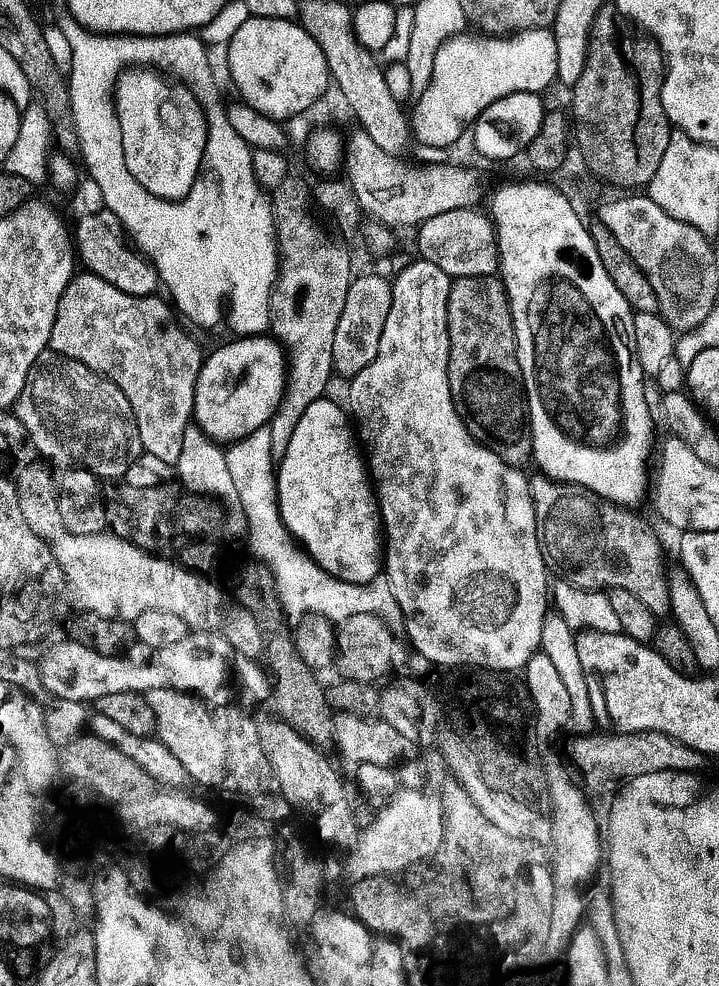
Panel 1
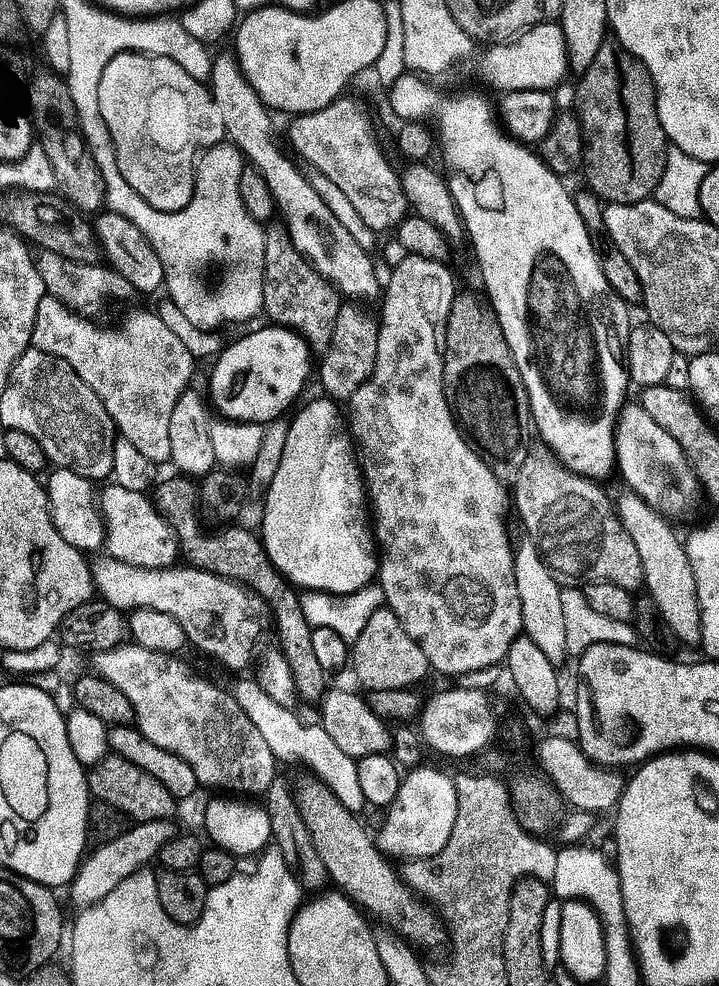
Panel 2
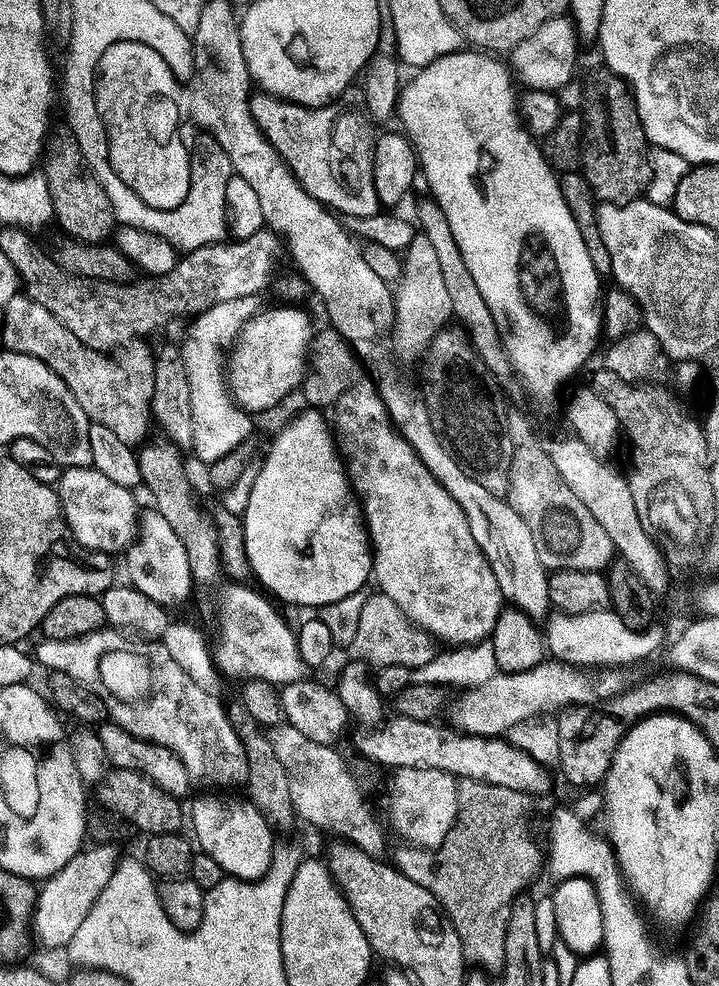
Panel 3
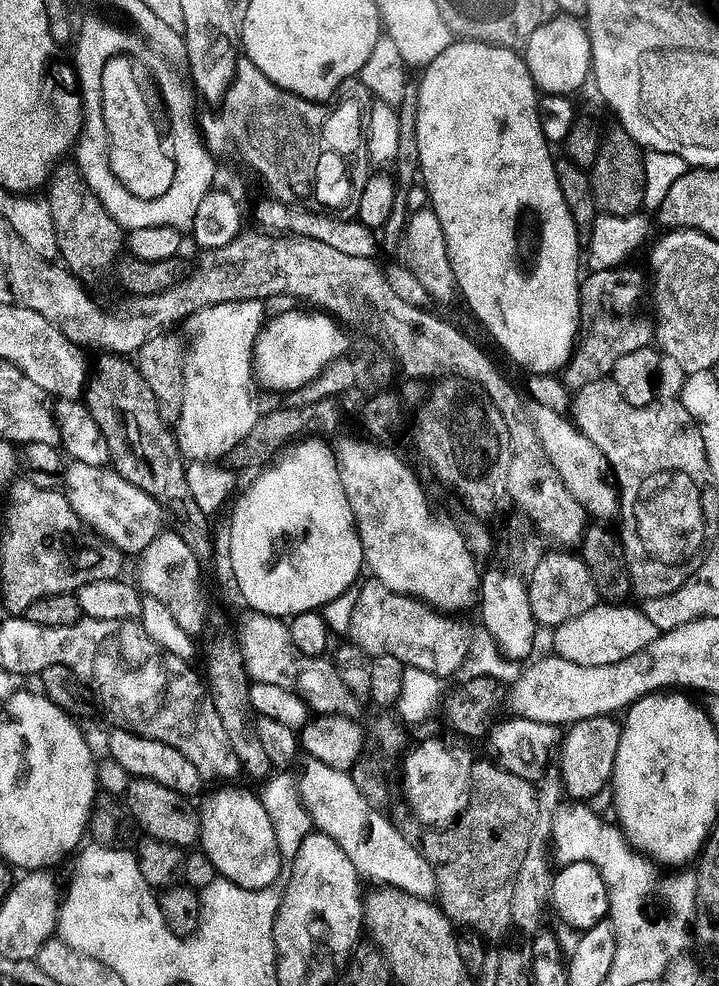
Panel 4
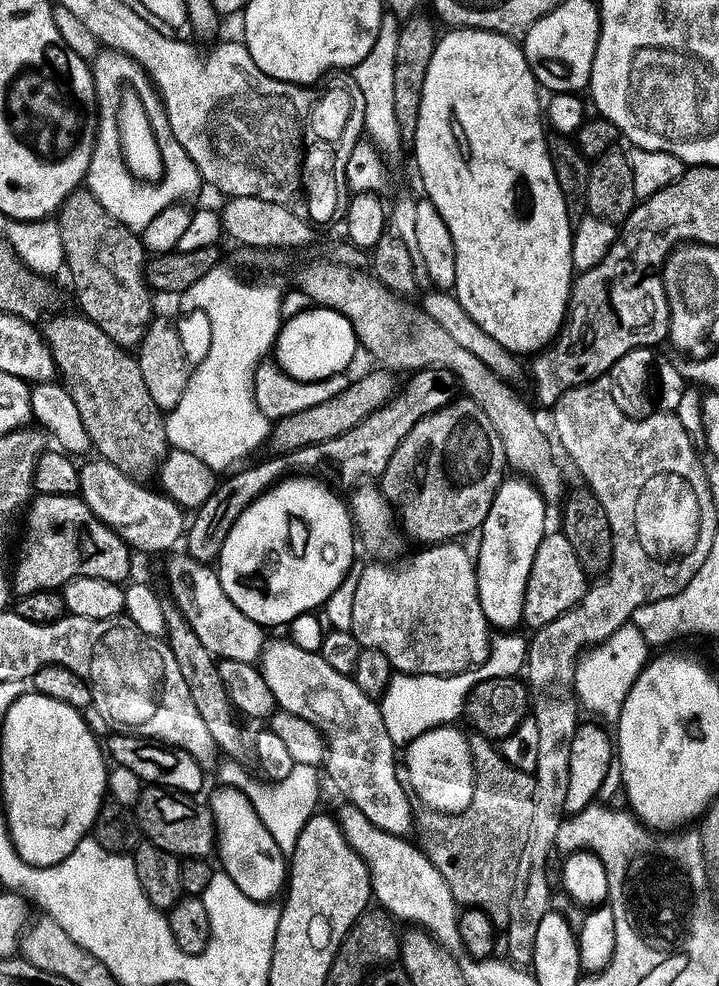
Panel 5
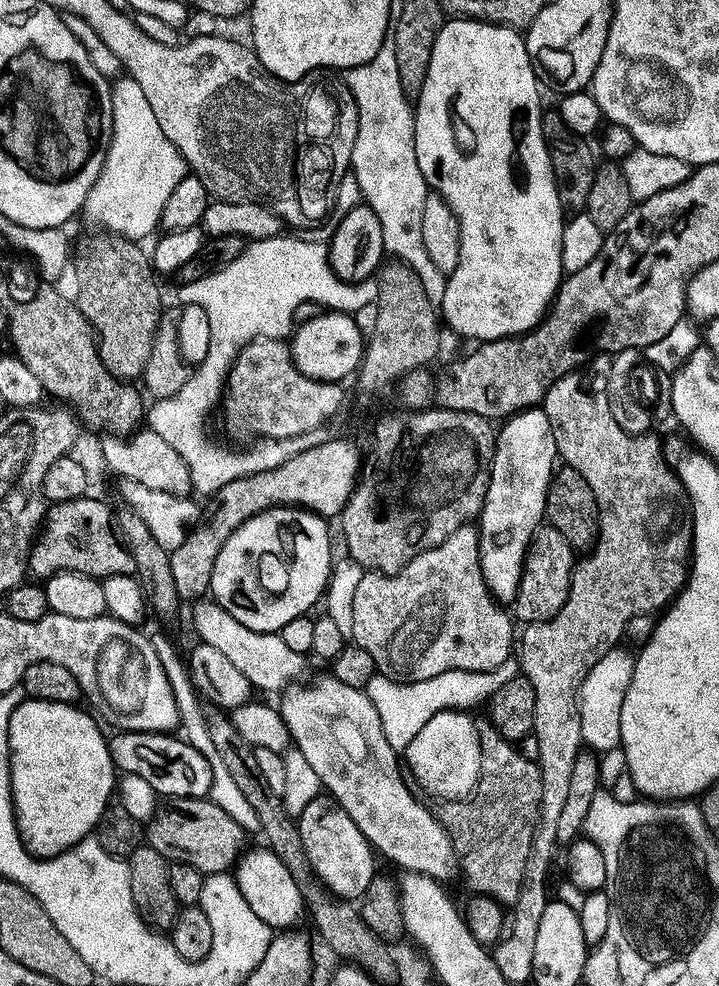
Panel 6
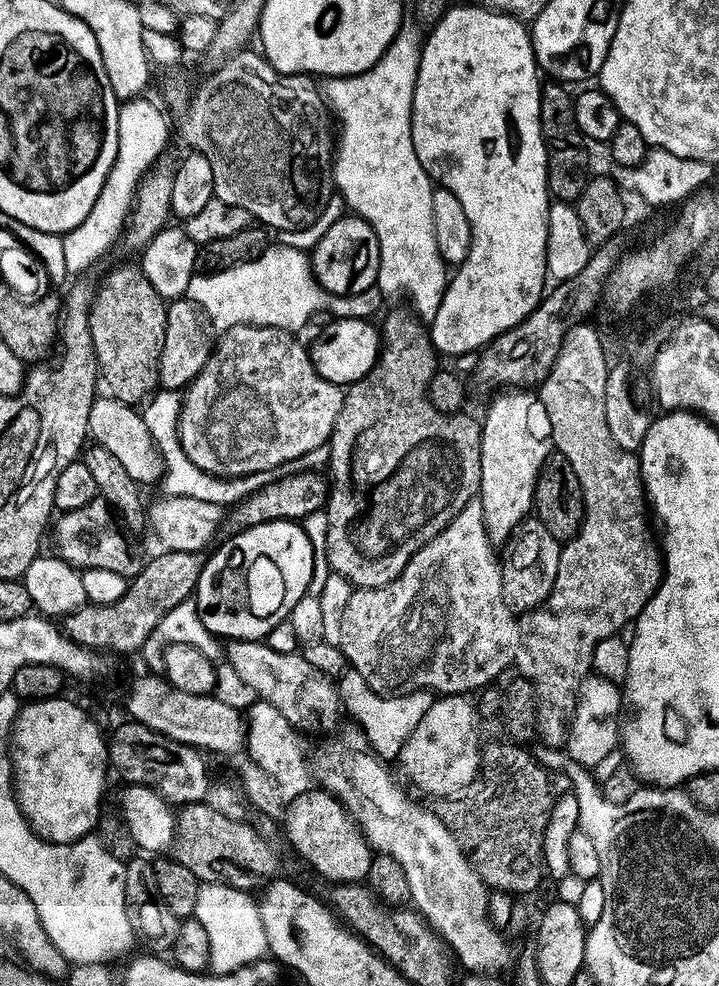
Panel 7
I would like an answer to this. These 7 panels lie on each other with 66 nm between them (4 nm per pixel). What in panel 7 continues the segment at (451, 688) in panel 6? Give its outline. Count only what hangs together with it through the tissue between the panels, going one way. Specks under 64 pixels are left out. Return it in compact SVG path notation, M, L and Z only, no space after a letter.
M352 670L339 681L345 705L352 704L352 712L360 719L363 731L371 745L383 756L399 757L404 746L416 728L430 714L434 703L431 692L415 692L409 696L391 696L381 694L375 687L369 686L359 672Z

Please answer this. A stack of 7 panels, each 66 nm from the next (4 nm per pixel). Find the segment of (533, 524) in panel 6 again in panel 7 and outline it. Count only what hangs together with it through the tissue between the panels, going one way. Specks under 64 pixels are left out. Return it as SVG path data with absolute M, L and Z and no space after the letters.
M508 390L499 393L483 417L482 486L479 501L486 517L487 533L495 544L511 541L535 507L537 479L554 454L553 427L546 406L537 393Z

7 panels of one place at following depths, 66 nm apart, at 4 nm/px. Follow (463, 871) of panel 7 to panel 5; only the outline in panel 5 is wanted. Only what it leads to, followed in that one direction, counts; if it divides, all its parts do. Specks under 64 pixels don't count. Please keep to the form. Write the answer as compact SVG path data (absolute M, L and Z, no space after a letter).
M291 639L276 640L267 645L258 667L266 678L266 686L276 696L276 703L289 716L297 716L310 722L320 731L326 741L326 769L328 776L336 783L336 788L345 796L347 803L353 808L362 810L378 830L386 834L394 834L403 838L411 837L414 832L414 812L409 789L402 779L401 769L396 769L396 752L398 746L390 738L386 730L384 716L380 713L377 701L371 700L362 692L352 676L343 676L326 662L320 652L307 653Z

